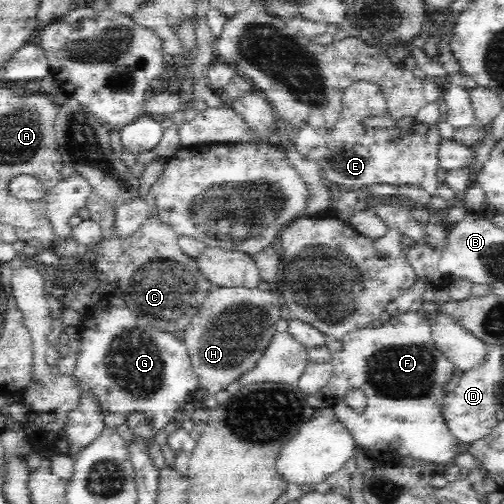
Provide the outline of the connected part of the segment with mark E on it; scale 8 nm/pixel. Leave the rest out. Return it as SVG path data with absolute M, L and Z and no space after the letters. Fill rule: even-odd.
M357 82L349 86L343 94L343 121L333 131L303 126L297 131L295 143L302 154L315 160L323 170L322 179L328 184L339 184L346 191L365 190L372 184L394 184L394 186L417 186L430 196L436 194L440 181L436 179L438 168L438 146L442 141L435 125L415 125L415 130L406 127L368 127L361 124L366 116L378 116L384 112L384 97L378 86L369 82Z

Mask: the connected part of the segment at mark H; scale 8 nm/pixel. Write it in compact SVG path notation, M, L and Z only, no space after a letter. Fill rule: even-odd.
M212 288L190 326L179 334L197 371L199 387L205 388L214 397L221 390L226 391L229 384L240 383L242 378L250 374L277 333L276 322L283 318L283 310L282 297L272 290Z

